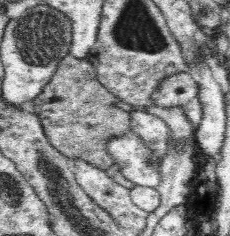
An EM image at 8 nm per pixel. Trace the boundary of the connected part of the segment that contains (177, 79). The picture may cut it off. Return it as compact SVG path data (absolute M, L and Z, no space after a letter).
M186 71L165 77L150 98L154 100L154 106L180 107L195 131L200 126L203 117L200 93L196 77Z

